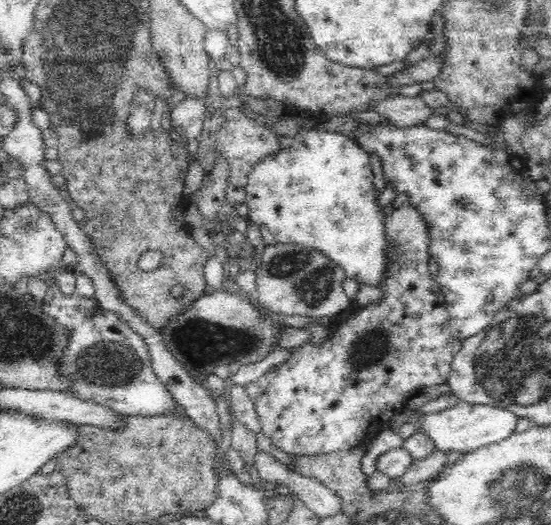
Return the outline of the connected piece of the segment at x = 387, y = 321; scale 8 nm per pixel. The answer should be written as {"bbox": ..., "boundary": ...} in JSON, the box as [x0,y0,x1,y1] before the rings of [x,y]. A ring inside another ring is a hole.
{"bbox":[245,201,461,456],"boundary":[[[409,201],[404,202],[400,208],[393,209],[391,216],[385,220],[388,228],[388,237],[392,240],[389,246],[391,252],[392,264],[389,264],[389,276],[387,280],[381,284],[381,292],[383,292],[382,300],[379,302],[371,302],[367,306],[362,306],[359,312],[355,312],[349,316],[347,320],[343,320],[343,324],[337,323],[337,330],[330,330],[323,345],[317,346],[309,342],[303,343],[292,349],[291,358],[285,362],[271,368],[269,372],[245,386],[245,391],[249,395],[249,399],[255,404],[255,409],[261,424],[263,435],[271,439],[272,444],[281,450],[285,450],[293,456],[311,456],[311,455],[328,455],[337,451],[347,450],[359,444],[368,444],[369,441],[375,439],[377,435],[383,431],[383,428],[389,427],[389,419],[395,414],[405,410],[407,402],[415,397],[422,389],[432,387],[434,385],[445,385],[448,383],[452,372],[453,361],[455,361],[457,352],[461,348],[456,336],[453,336],[449,315],[446,311],[446,302],[443,289],[436,276],[431,274],[429,270],[429,260],[432,260],[429,253],[429,246],[432,244],[431,225],[421,209]]]}

